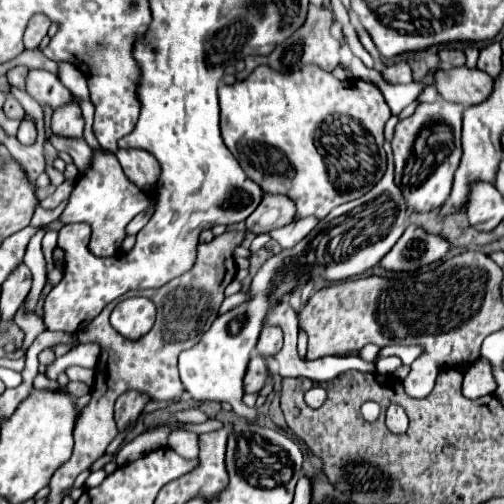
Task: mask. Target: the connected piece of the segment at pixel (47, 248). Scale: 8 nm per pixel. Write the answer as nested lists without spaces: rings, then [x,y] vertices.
[[[47,232],[42,239],[42,250],[43,254],[45,254],[48,273],[53,270],[53,258],[51,258],[51,254],[53,254],[53,248],[55,246],[57,246],[57,232]]]

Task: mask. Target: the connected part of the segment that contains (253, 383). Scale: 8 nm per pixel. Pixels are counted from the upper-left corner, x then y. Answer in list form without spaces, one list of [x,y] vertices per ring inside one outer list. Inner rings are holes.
[[[253,352],[253,354],[251,354],[249,368],[247,368],[247,374],[245,374],[245,380],[243,380],[245,392],[249,392],[249,394],[259,392],[259,390],[265,386],[267,378],[269,378],[269,366],[267,366],[267,360],[261,358],[257,352]]]

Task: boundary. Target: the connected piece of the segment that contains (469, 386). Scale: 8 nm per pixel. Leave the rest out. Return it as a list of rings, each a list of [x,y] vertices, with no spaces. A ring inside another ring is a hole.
[[[480,357],[463,375],[462,394],[469,399],[494,393],[495,380],[489,361]]]

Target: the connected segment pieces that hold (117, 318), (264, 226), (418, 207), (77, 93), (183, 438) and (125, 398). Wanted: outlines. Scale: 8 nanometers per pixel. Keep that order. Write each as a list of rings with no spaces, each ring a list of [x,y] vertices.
[[[125,298],[111,312],[111,326],[131,340],[147,334],[153,322],[155,304],[149,298]]]
[[[265,194],[257,210],[245,220],[247,232],[265,234],[295,222],[295,202],[285,196]]]
[[[437,100],[433,104],[419,104],[417,110],[409,118],[399,120],[399,124],[395,126],[395,134],[391,140],[393,164],[395,164],[395,184],[399,186],[405,202],[415,212],[437,210],[449,198],[453,174],[455,174],[459,160],[461,160],[461,118],[463,118],[463,110],[465,108],[461,104],[453,104],[447,100]]]
[[[59,62],[57,64],[57,76],[59,80],[73,92],[79,108],[83,110],[83,118],[85,118],[85,142],[97,150],[101,148],[97,138],[93,136],[93,130],[91,130],[91,124],[93,124],[93,104],[91,104],[91,98],[89,98],[89,90],[87,90],[87,76],[71,62]]]
[[[177,430],[169,436],[169,448],[173,448],[177,454],[181,454],[187,460],[195,460],[199,446],[197,446],[197,434]]]
[[[133,390],[119,396],[119,400],[115,402],[115,422],[117,422],[117,428],[121,434],[129,428],[129,424],[133,420],[137,420],[137,416],[141,414],[141,410],[147,402],[149,402],[149,396],[133,392]]]

